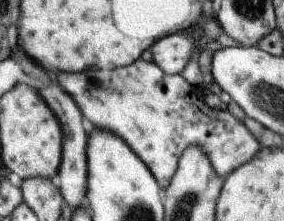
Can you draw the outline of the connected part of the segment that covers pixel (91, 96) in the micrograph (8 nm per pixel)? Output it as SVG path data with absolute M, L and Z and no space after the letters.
M132 61L129 65L105 71L57 73L57 75L63 89L73 95L73 99L77 101L89 123L93 127L113 132L117 137L128 142L133 153L136 153L137 157L148 166L151 175L162 189L168 184L180 153L187 146L199 146L207 154L214 172L222 178L229 175L236 167L248 162L263 147L228 111L213 110L205 105L202 85L191 85L180 74L167 75L153 62Z

